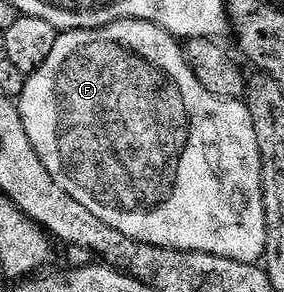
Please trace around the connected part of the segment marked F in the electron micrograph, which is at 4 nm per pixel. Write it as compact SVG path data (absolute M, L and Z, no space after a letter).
M118 21L97 29L73 29L60 32L55 40L49 59L41 68L27 77L26 85L17 98L19 113L25 123L26 134L33 143L39 158L56 179L62 176L63 157L75 176L75 181L88 193L94 211L99 216L106 214L105 207L125 207L125 216L117 213L106 214L109 227L117 227L121 235L129 235L166 249L180 249L186 253L208 253L225 259L233 259L250 265L262 262L266 249L266 213L262 189L262 155L258 146L257 131L254 130L248 106L242 100L227 100L211 94L194 73L188 54L180 38L154 25L152 21Z

